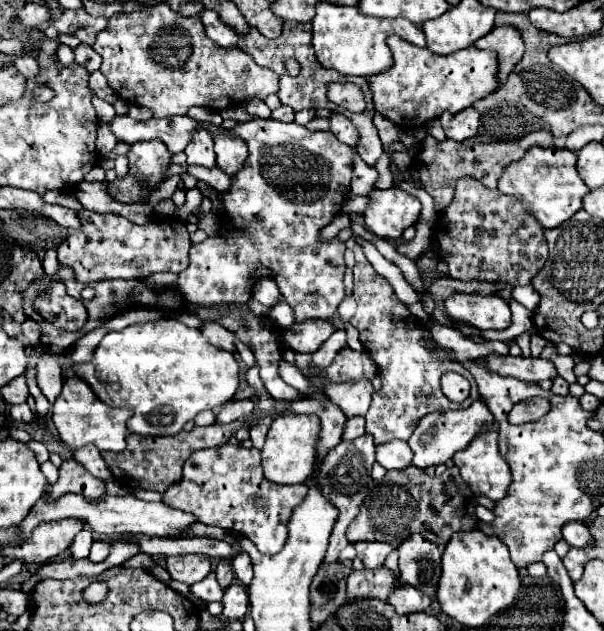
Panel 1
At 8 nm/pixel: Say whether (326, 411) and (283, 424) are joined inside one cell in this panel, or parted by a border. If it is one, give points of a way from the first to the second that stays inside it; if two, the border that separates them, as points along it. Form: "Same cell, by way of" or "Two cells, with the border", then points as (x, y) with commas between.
Two cells, with the border (289, 412), (297, 414), (316, 414), (317, 418), (319, 418), (320, 420), (320, 432), (318, 433), (316, 441), (317, 459), (315, 464), (315, 472)

